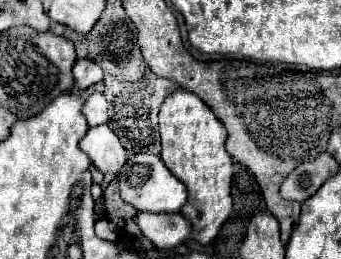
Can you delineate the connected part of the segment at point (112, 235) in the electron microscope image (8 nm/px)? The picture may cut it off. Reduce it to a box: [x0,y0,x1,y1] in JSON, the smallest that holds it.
[96,219,118,241]

